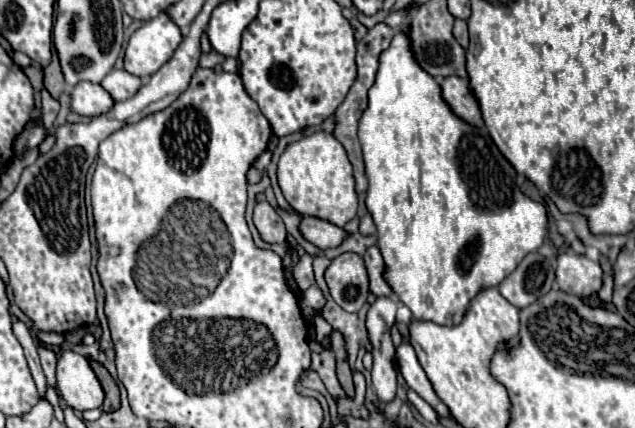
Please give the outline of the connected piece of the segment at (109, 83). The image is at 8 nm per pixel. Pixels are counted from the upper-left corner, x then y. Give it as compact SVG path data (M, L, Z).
M111 70L101 86L119 102L119 100L129 100L135 96L135 92L141 88L141 78L125 72L125 70Z

